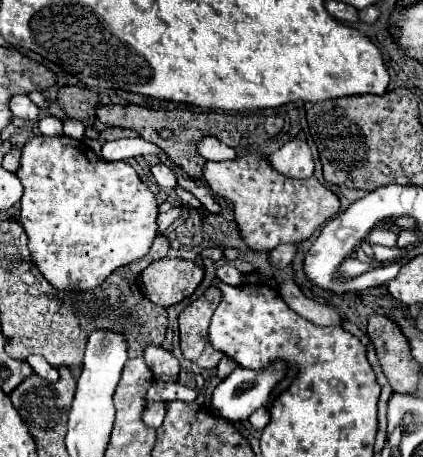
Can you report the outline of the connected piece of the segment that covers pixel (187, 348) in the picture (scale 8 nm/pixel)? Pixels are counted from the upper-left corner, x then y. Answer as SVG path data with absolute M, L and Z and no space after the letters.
M210 287L202 297L198 297L192 305L188 305L178 321L180 321L180 347L182 355L192 363L208 363L208 367L216 367L222 359L222 351L214 349L208 339L208 325L214 309L222 299L220 289Z

